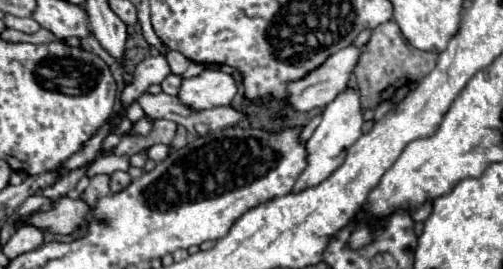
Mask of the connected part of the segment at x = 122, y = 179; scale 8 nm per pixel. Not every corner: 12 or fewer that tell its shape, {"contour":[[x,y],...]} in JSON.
{"contour":[[128,172],[110,176],[112,194],[122,192],[130,182]]}

